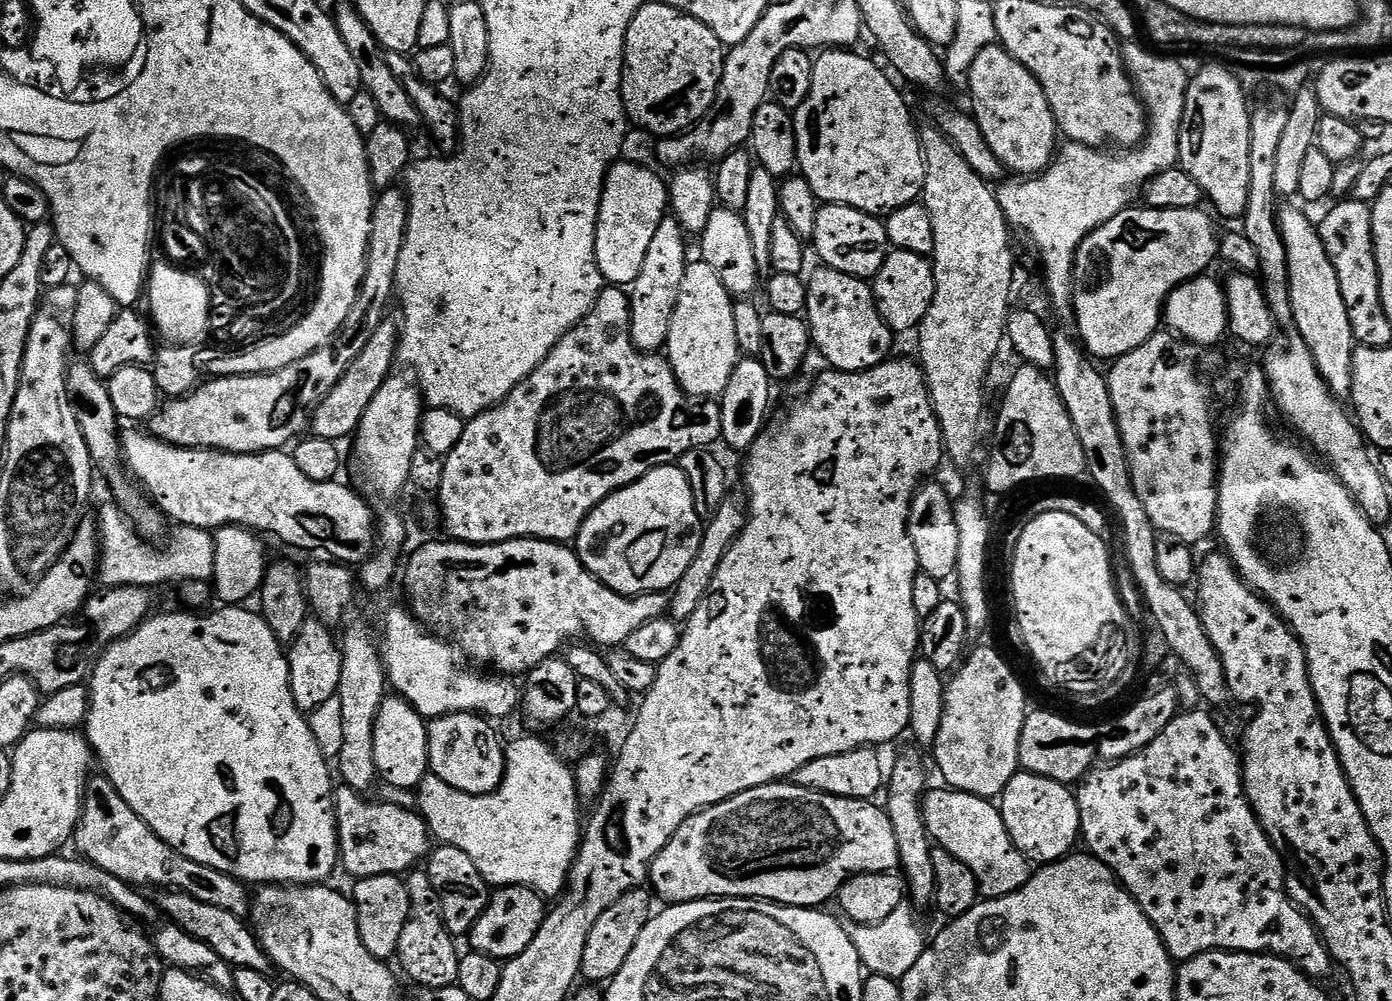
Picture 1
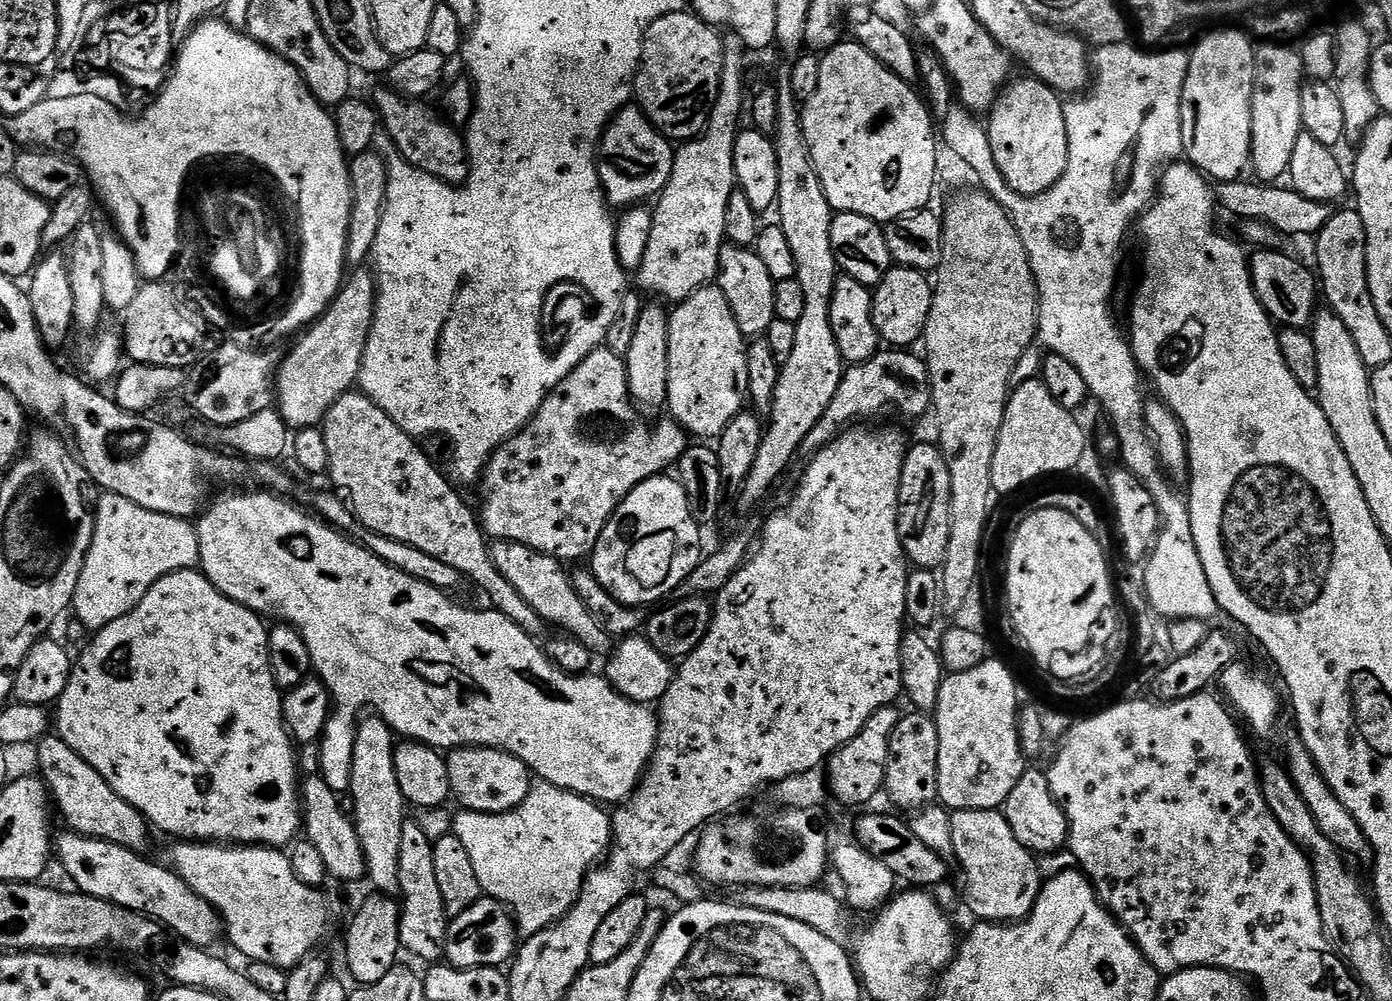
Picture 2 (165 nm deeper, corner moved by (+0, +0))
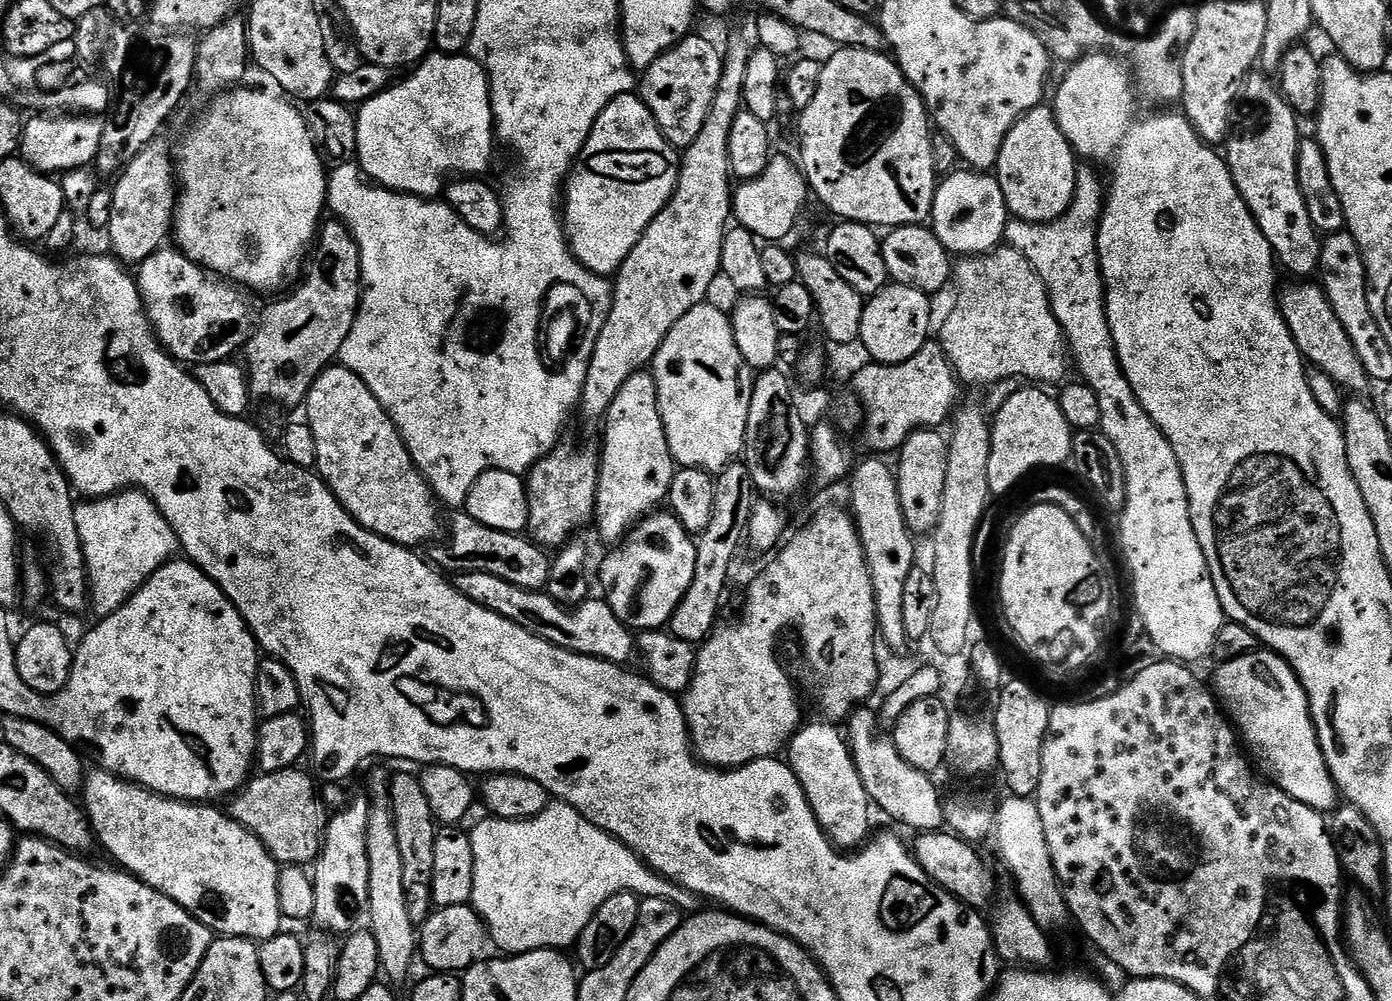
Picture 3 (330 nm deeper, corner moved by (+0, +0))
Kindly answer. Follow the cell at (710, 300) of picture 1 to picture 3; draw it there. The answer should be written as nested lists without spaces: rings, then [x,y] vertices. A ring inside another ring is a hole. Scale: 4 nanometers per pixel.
[[[705,302],[682,314],[670,334],[666,334],[658,354],[652,359],[650,371],[658,386],[658,410],[666,430],[666,442],[680,468],[701,468],[703,472],[718,474],[743,453],[754,372],[742,358],[738,342],[734,342],[732,322],[725,309],[723,312],[712,302]]]

